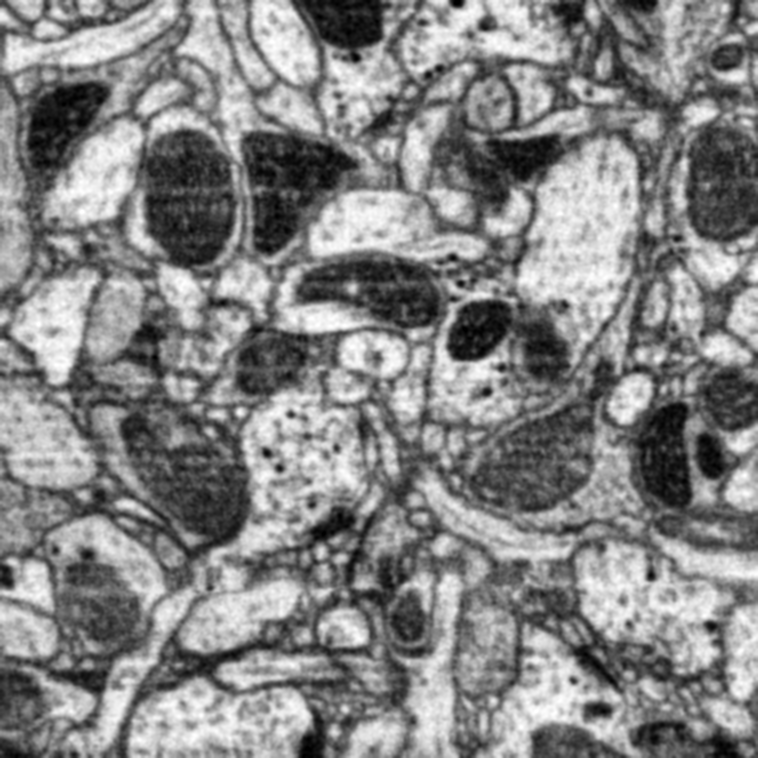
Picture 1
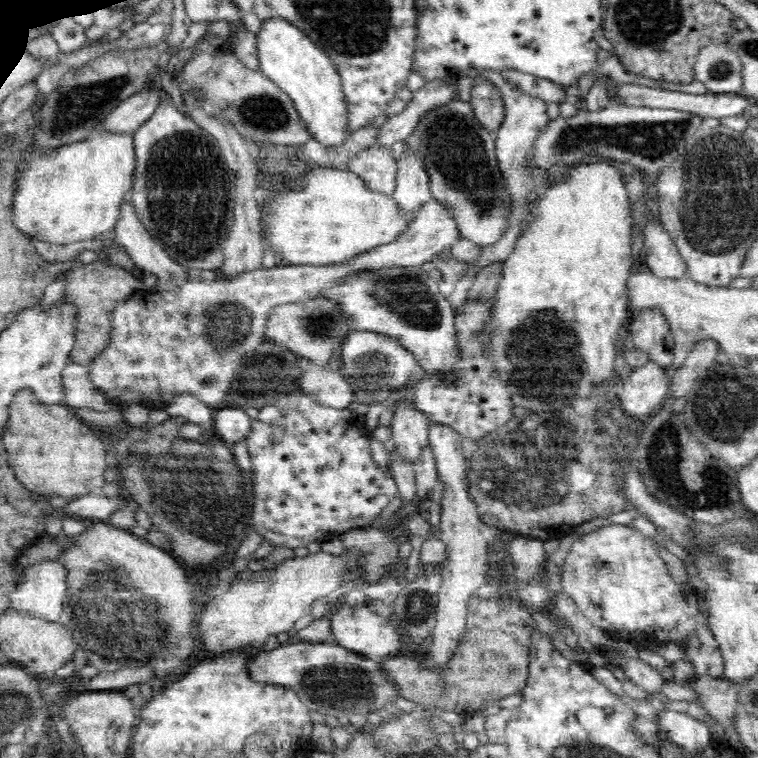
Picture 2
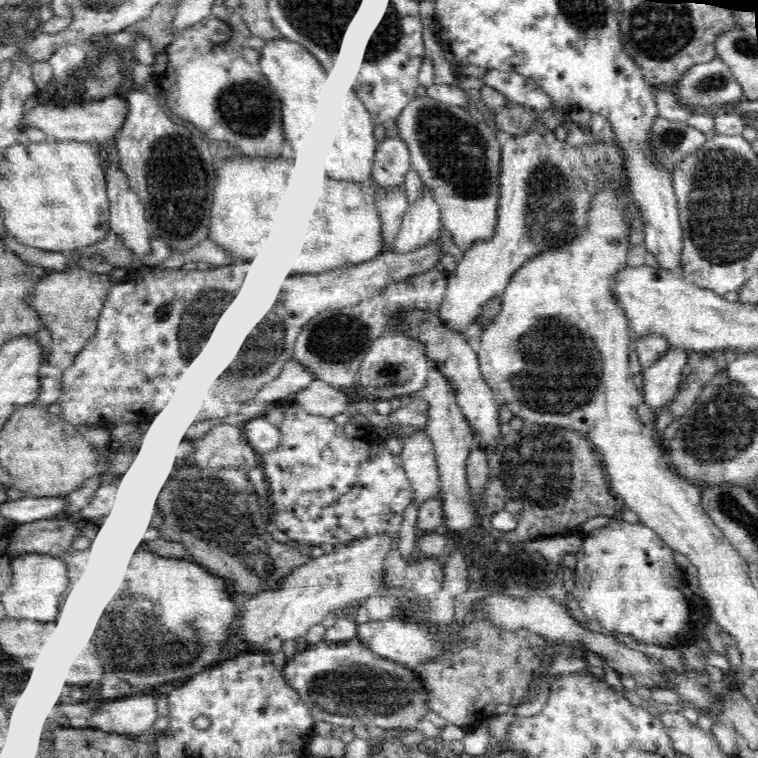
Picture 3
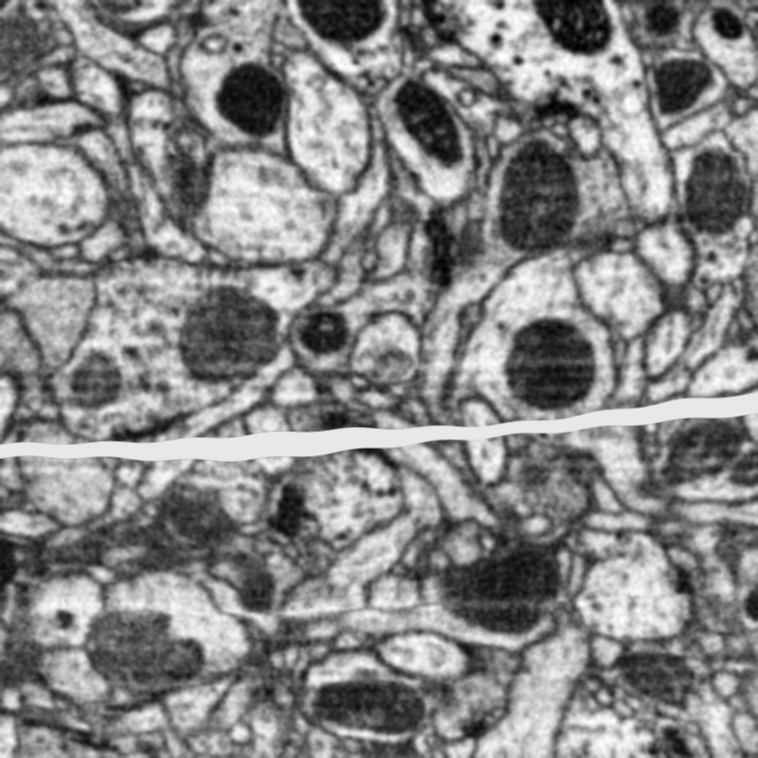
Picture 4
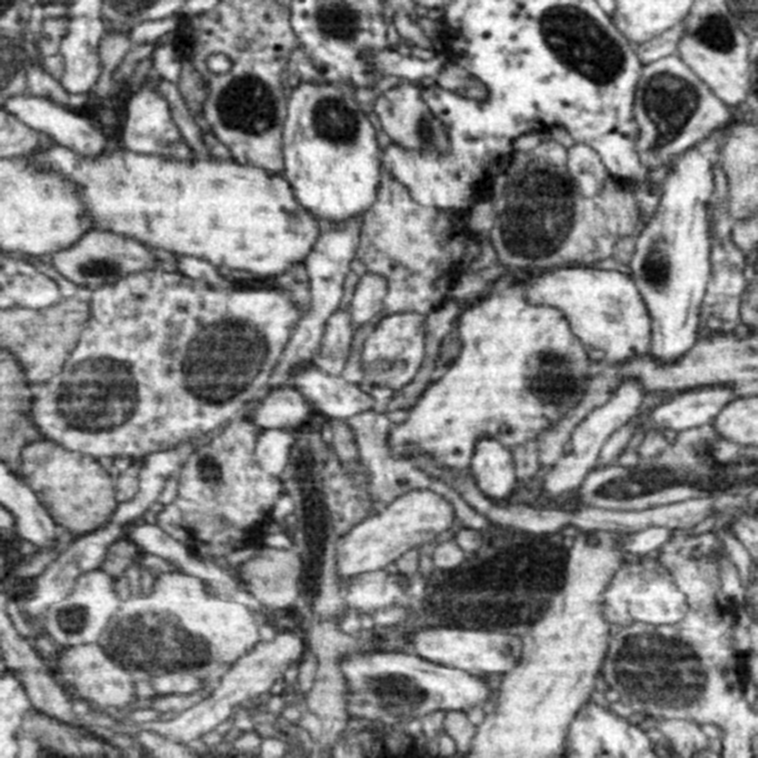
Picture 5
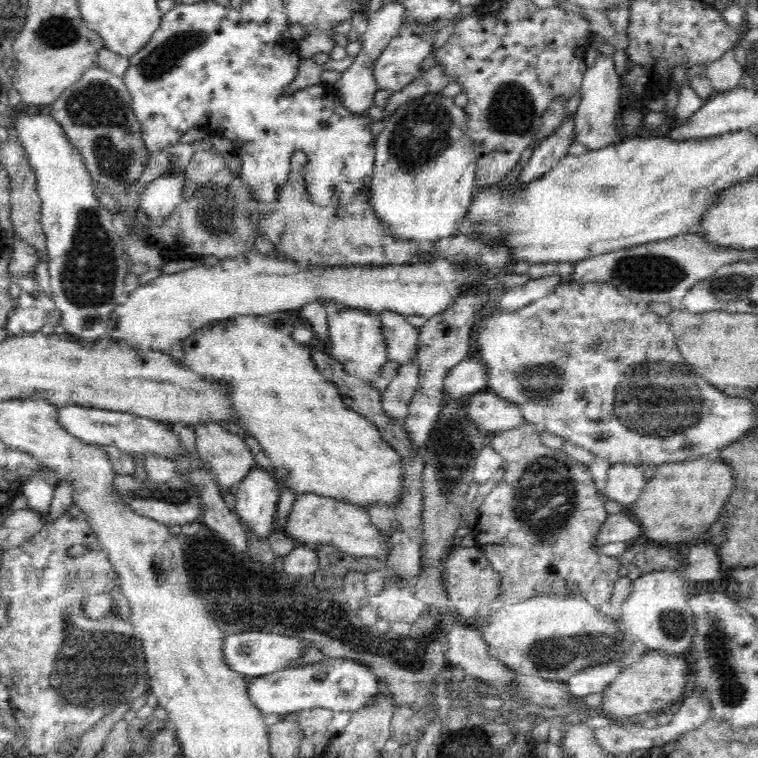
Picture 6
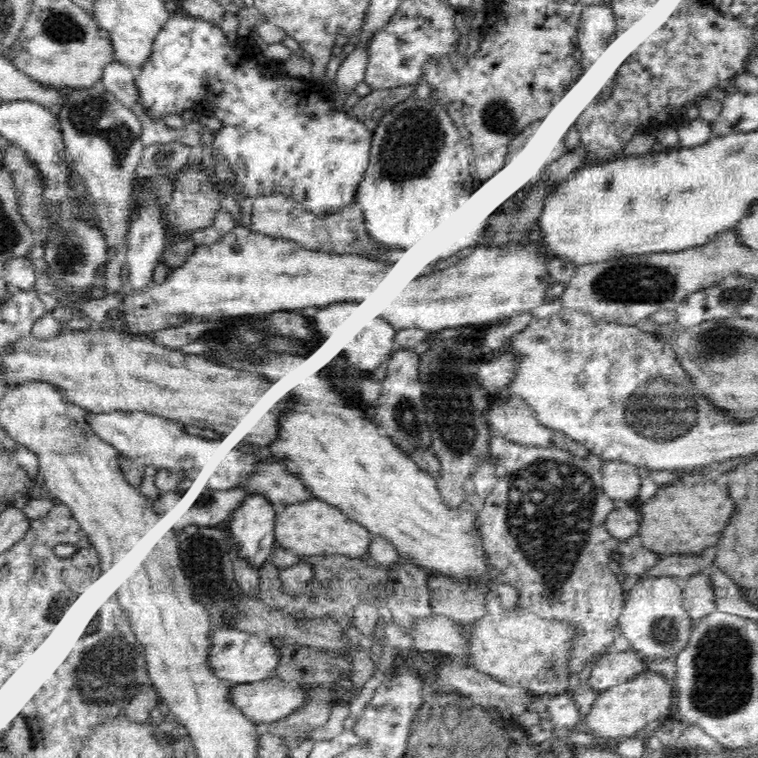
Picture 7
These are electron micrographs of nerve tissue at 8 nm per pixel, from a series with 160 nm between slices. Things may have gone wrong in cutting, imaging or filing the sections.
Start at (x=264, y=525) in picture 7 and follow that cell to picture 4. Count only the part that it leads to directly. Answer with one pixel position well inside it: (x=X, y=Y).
(x=488, y=456)

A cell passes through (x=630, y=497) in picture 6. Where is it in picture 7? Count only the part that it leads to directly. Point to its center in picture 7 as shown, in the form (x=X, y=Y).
(x=620, y=481)

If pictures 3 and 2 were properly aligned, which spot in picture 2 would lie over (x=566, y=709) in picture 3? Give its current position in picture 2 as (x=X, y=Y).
(x=556, y=705)

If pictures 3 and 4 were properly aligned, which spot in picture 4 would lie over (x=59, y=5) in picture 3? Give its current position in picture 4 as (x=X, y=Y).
(x=74, y=4)

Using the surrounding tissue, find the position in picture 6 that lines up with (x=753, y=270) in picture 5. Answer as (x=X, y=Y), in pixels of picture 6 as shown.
(x=4, y=270)

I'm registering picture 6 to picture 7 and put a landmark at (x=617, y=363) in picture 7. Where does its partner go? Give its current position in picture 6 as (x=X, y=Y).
(x=610, y=356)

